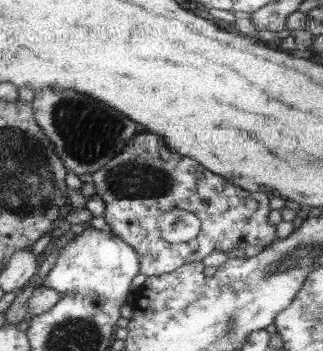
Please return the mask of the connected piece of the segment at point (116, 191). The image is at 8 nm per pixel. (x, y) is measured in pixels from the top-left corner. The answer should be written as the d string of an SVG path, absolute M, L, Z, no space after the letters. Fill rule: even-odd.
M140 131L137 136L132 136L127 141L127 146L107 161L105 166L92 174L96 186L96 194L101 196L105 202L106 209L103 220L110 226L111 232L118 236L123 242L135 249L140 256L140 273L149 276L159 276L173 272L183 264L202 261L211 252L228 253L233 248L244 248L246 246L261 247L278 239L276 226L269 221L269 197L265 191L249 192L222 176L207 170L195 159L173 152L165 141L157 134ZM167 200L189 200L189 212L195 212L201 218L200 232L196 238L188 242L168 243L157 224L155 214L159 206L169 206Z

